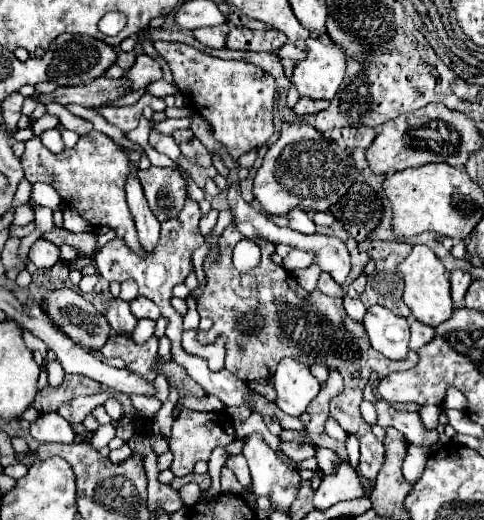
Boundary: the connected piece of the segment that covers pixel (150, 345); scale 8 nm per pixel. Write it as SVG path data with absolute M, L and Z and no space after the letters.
M111 334L109 340L105 342L105 346L101 348L101 352L105 356L119 356L125 360L125 364L129 366L129 370L145 376L147 380L155 380L155 358L157 358L157 338L149 338L143 346L135 344L133 340L125 338L125 336L117 336Z

